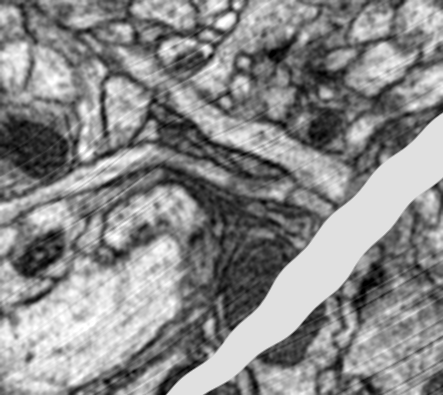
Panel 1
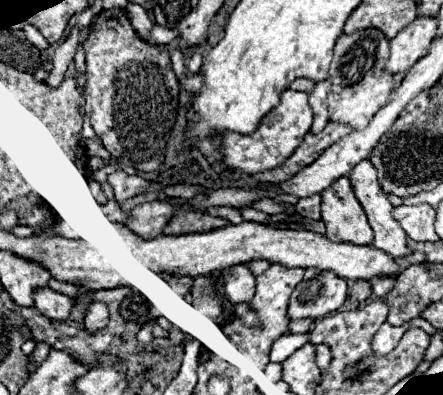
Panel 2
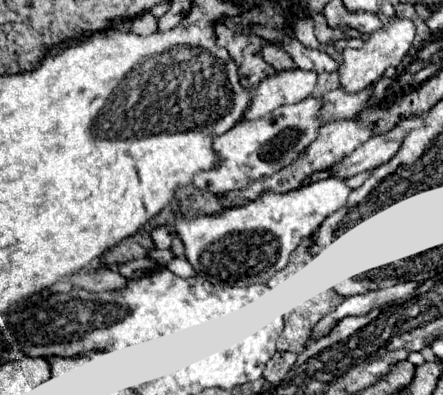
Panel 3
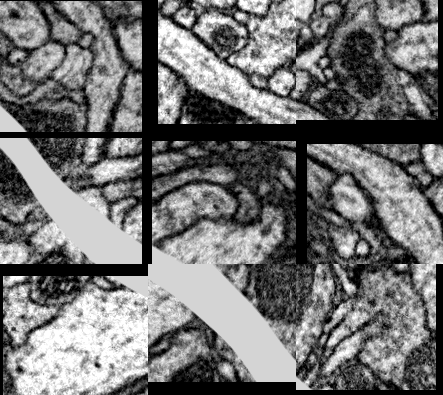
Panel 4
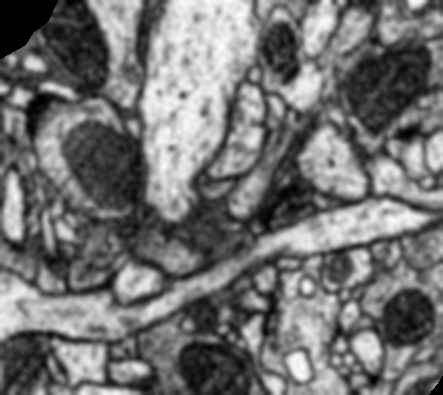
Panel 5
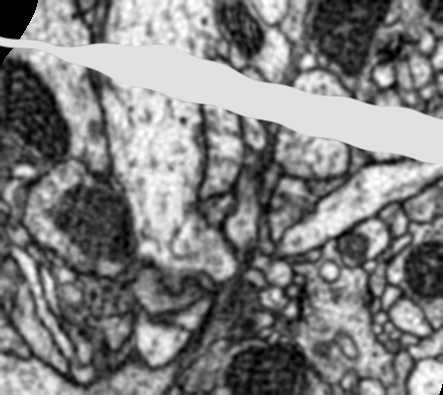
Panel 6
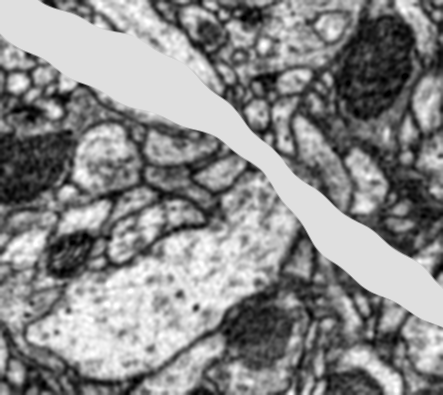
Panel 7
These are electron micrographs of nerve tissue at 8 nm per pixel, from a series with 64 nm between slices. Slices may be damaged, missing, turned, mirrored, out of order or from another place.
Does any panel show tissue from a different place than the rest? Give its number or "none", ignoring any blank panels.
3

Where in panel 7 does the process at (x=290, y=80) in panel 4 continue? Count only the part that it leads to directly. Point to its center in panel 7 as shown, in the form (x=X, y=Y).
(x=257, y=114)

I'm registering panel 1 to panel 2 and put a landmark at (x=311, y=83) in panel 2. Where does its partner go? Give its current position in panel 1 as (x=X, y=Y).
(x=94, y=246)

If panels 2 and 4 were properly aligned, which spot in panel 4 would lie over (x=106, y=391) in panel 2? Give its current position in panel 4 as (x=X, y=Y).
(x=400, y=50)

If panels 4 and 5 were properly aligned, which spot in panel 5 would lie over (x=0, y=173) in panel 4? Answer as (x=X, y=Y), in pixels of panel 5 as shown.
(x=388, y=67)

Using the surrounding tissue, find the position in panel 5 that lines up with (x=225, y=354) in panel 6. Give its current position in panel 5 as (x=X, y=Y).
(x=184, y=334)

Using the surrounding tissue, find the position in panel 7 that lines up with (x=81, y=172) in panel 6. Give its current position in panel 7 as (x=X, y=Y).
(x=218, y=364)

